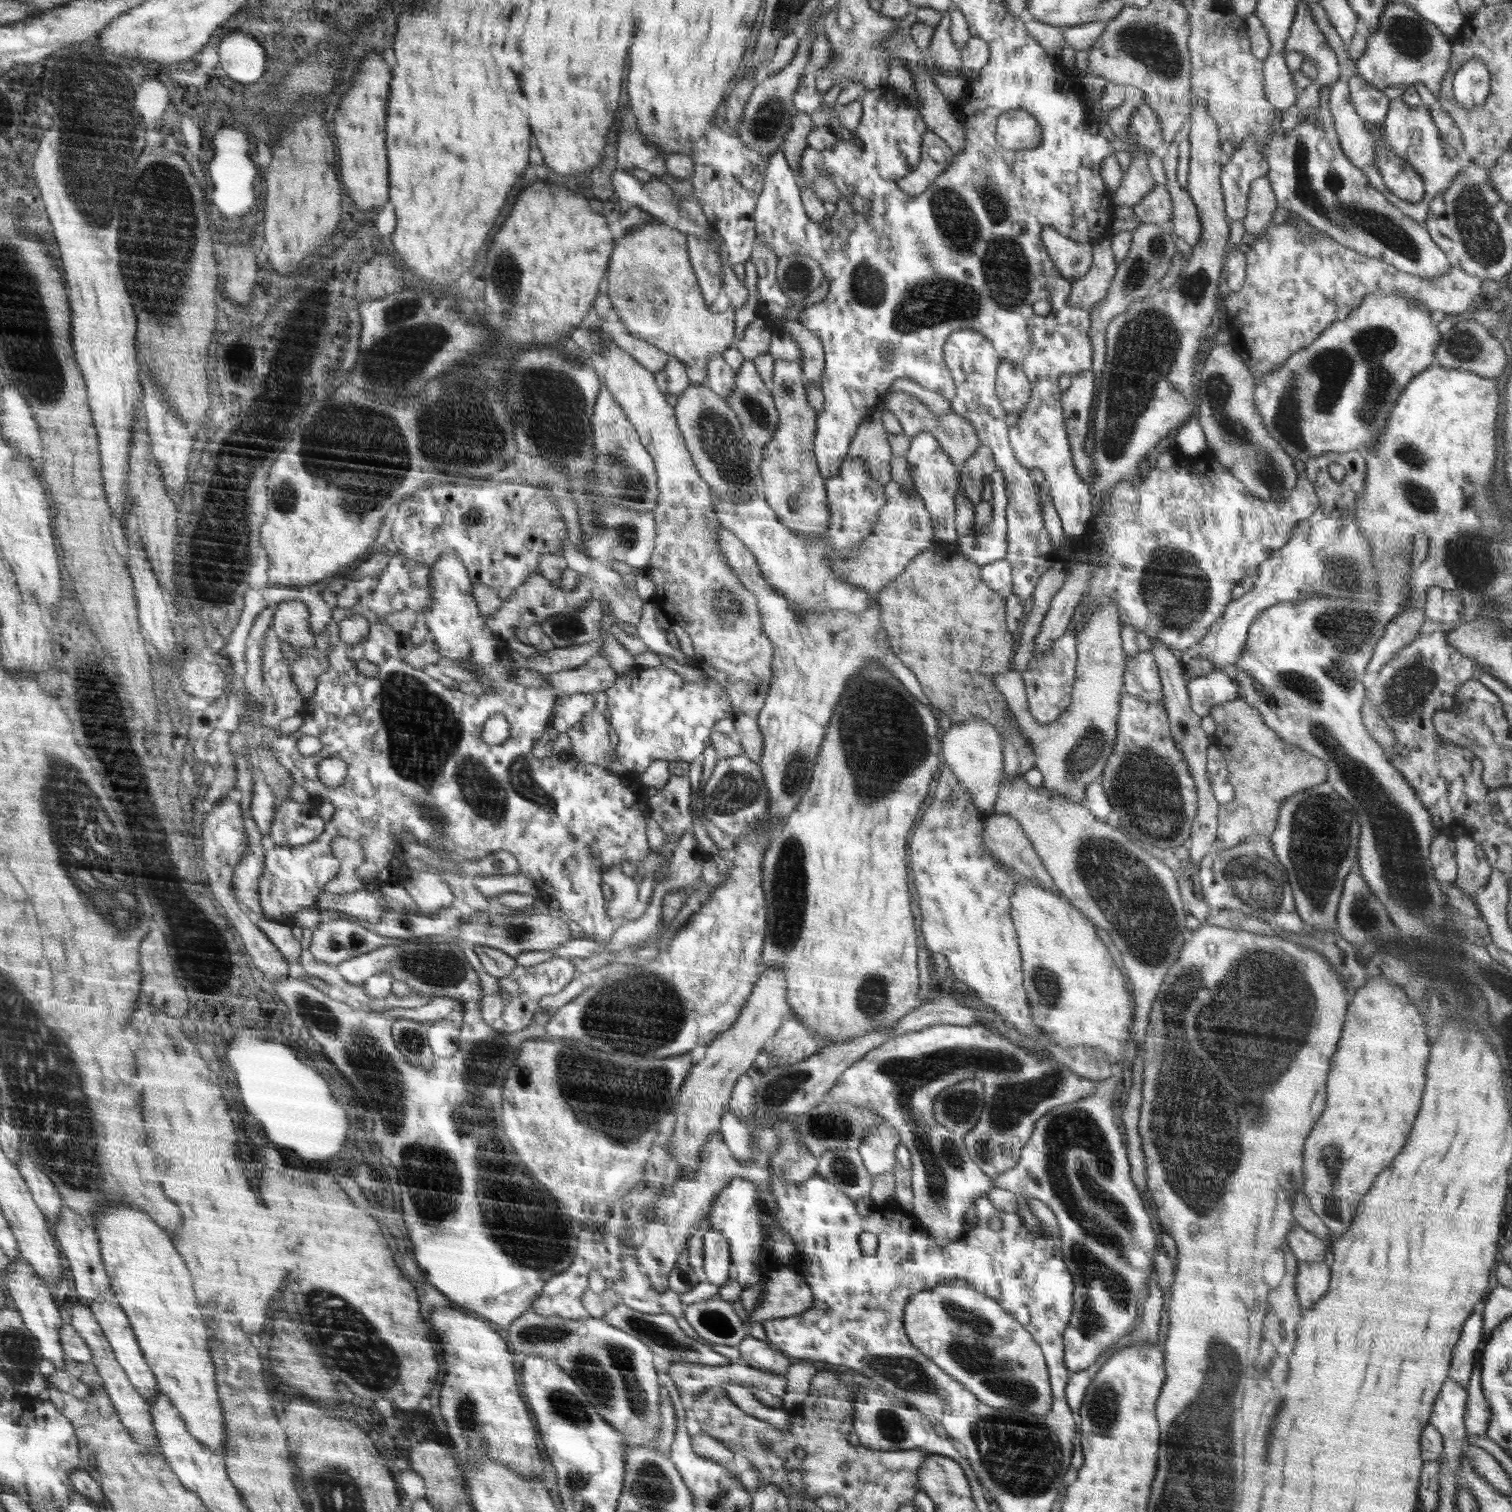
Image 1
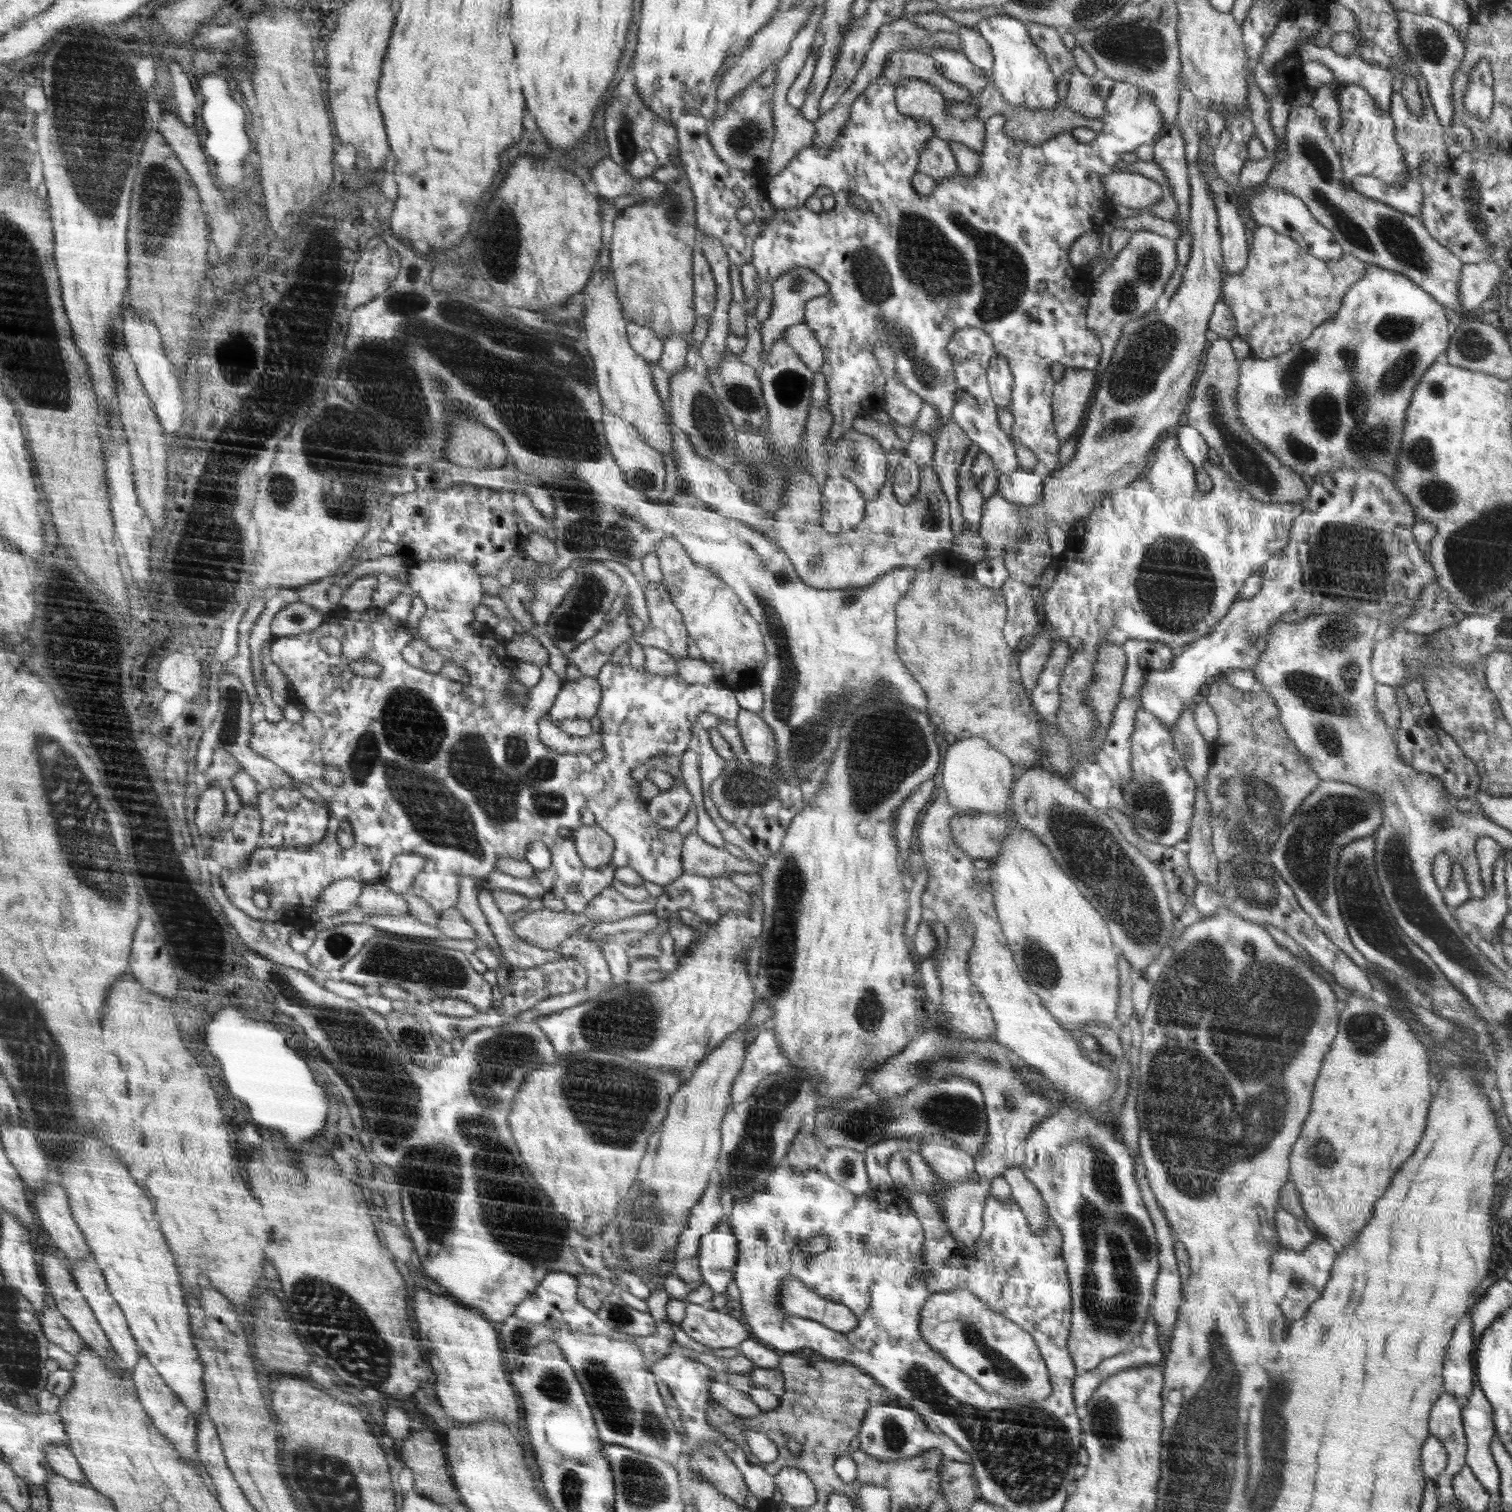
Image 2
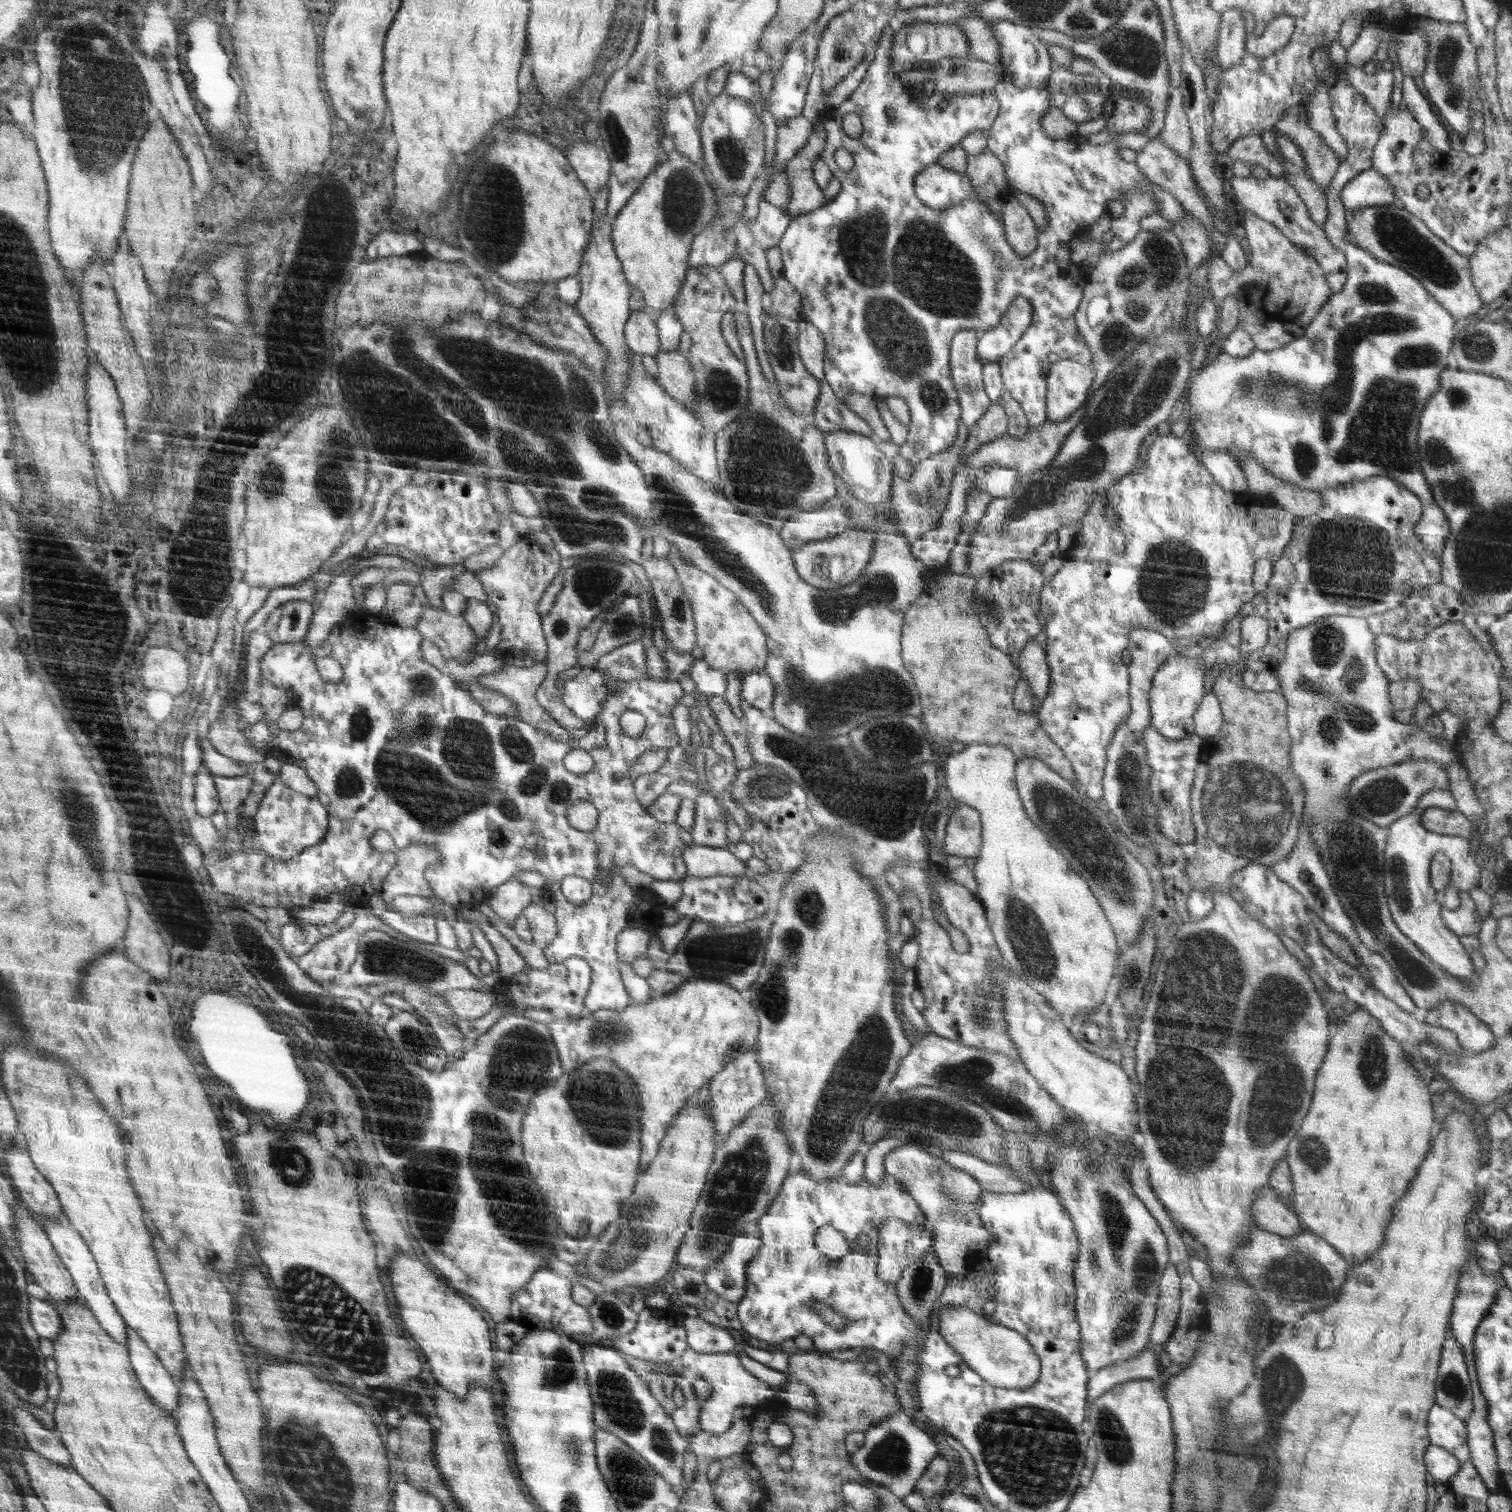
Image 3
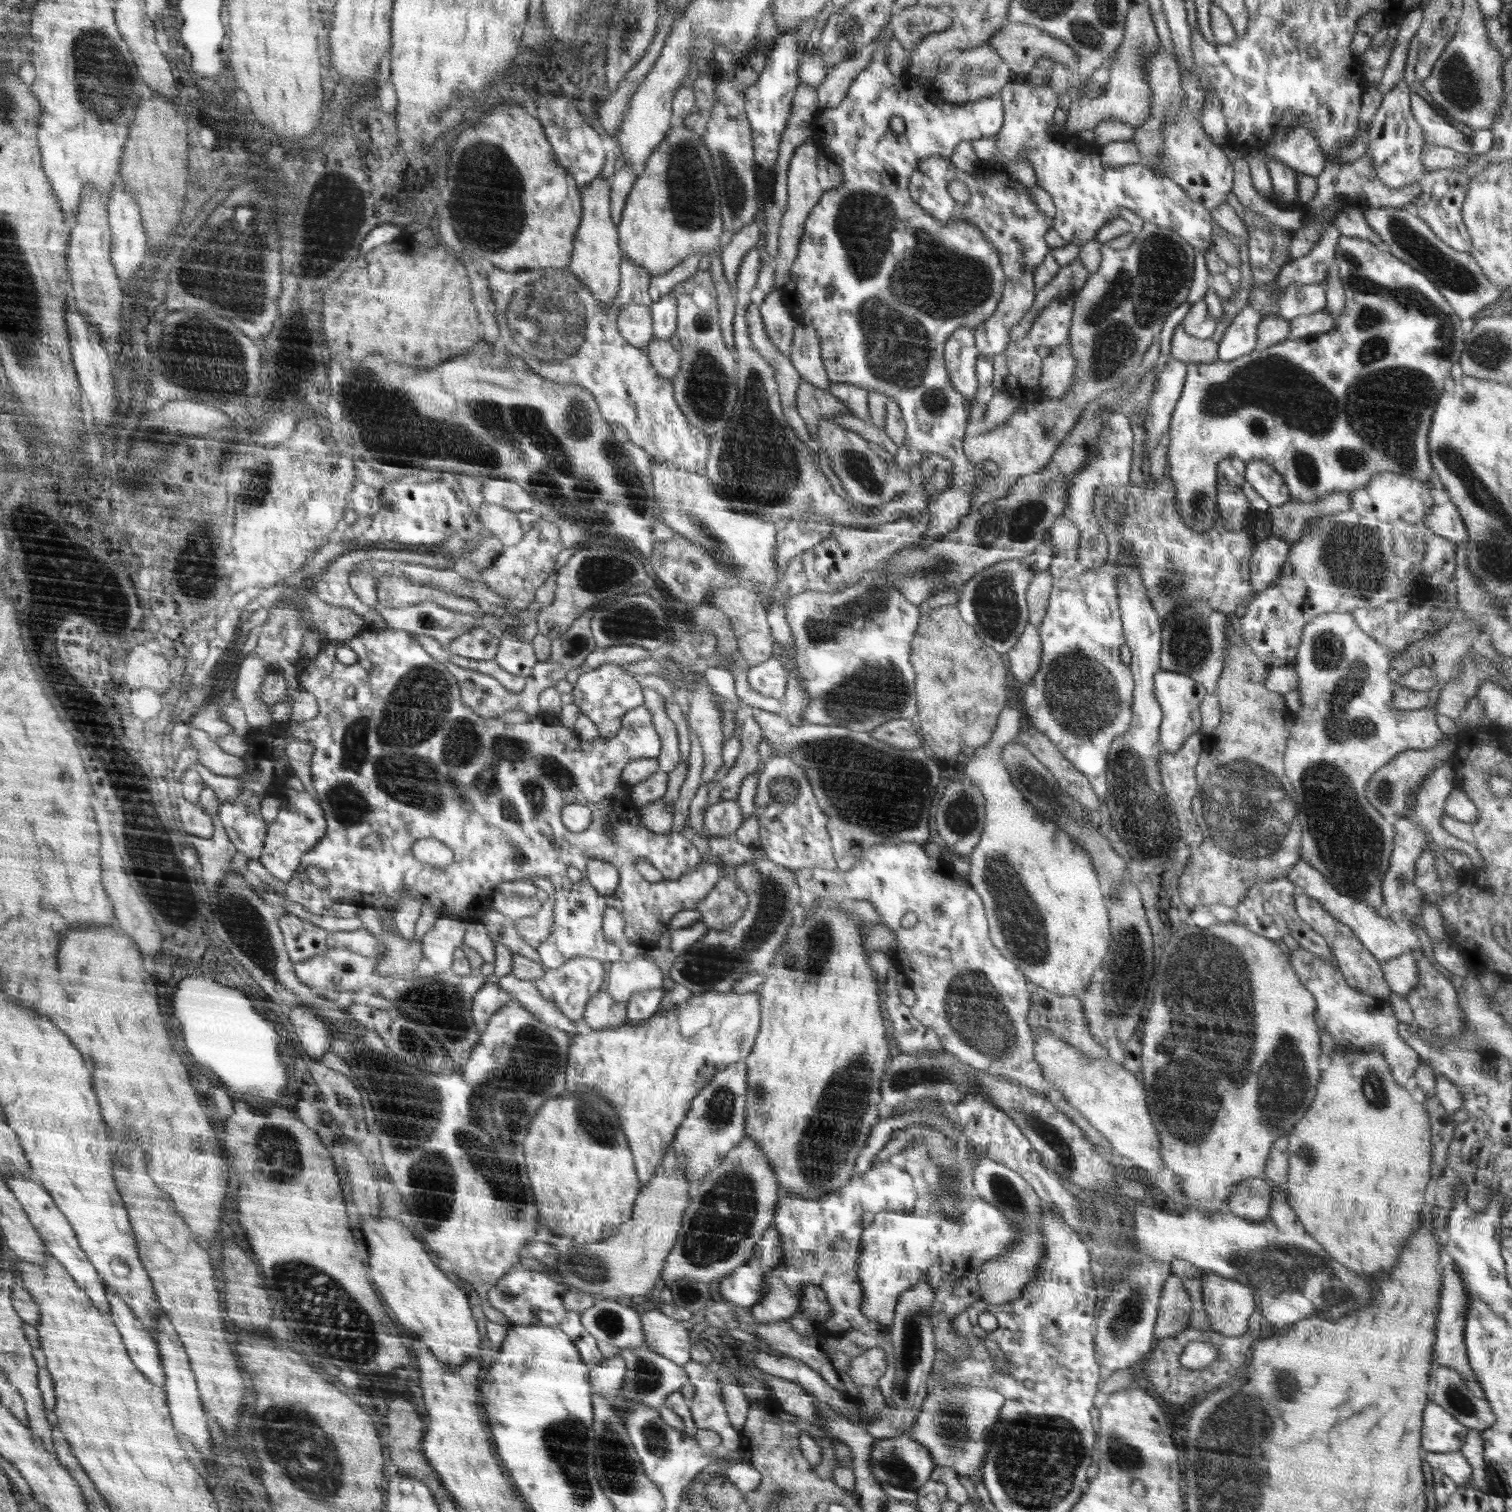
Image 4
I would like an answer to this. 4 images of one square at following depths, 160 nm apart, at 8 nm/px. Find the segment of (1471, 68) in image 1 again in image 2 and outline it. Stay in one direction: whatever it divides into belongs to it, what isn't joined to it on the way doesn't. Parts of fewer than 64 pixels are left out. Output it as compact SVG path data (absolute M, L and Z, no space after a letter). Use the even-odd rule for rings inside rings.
M1488 59L1480 61L1472 67L1468 75L1468 85L1464 93L1465 109L1484 122L1493 109L1493 76Z

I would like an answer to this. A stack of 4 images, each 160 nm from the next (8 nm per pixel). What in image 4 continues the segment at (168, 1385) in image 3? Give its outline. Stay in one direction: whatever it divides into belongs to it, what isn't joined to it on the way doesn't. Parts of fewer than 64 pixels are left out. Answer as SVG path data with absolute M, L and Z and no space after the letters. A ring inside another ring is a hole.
M105 1285L108 1301L111 1303L114 1326L118 1332L122 1334L122 1340L128 1351L128 1356L132 1359L135 1367L142 1373L150 1382L157 1384L163 1388L165 1381L164 1371L160 1360L160 1353L154 1338L147 1332L147 1328L137 1320L130 1312L130 1307L124 1304L125 1302L116 1296L116 1293Z

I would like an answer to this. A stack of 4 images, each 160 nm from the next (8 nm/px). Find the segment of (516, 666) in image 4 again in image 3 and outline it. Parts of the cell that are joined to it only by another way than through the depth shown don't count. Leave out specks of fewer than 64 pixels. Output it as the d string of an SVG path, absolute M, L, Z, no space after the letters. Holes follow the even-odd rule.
M542 529L537 533L525 533L518 544L504 551L494 566L474 573L490 602L495 604L495 620L502 625L501 640L496 648L504 648L504 660L512 666L531 667L546 659L547 642L538 605L544 591L560 570L560 561L561 557L554 550L550 535Z

